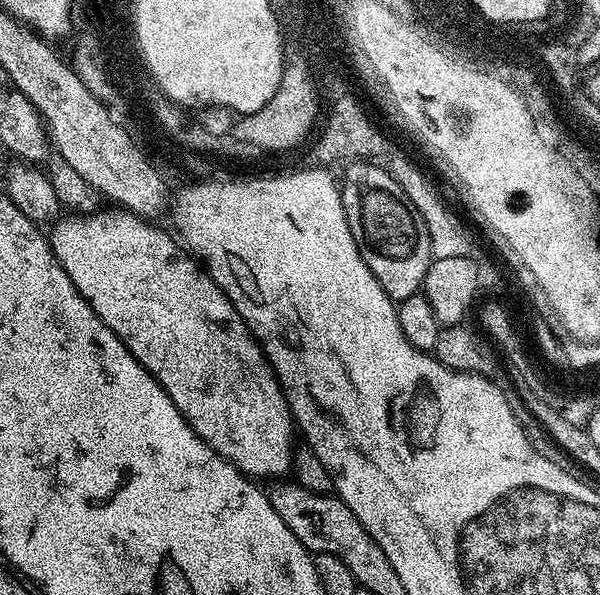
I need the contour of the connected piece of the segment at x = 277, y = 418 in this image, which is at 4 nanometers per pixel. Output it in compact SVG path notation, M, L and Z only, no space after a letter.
M124 209L105 210L66 214L56 220L55 226L52 228L54 231L48 232L49 247L55 253L59 265L63 265L63 269L71 277L75 289L79 289L79 293L85 298L87 305L91 305L91 309L95 309L95 313L103 321L103 325L107 325L107 329L111 329L111 333L115 333L115 337L119 337L119 341L123 341L123 345L139 361L139 365L143 365L147 369L147 373L151 373L155 377L155 381L159 381L159 385L167 393L167 397L171 397L171 401L175 401L175 409L179 409L182 417L193 426L193 432L215 454L221 455L232 467L236 467L238 471L257 481L262 481L261 479L277 481L288 476L295 463L293 413L289 409L289 402L285 400L285 395L281 391L277 374L271 369L267 357L261 352L257 338L251 334L249 326L243 321L243 317L237 312L235 305L231 305L231 301L225 296L223 289L219 289L219 285L215 285L213 278L205 272L204 266L172 234L169 236L163 228L156 227L158 225L156 222L142 219L140 215L135 215L132 211Z

